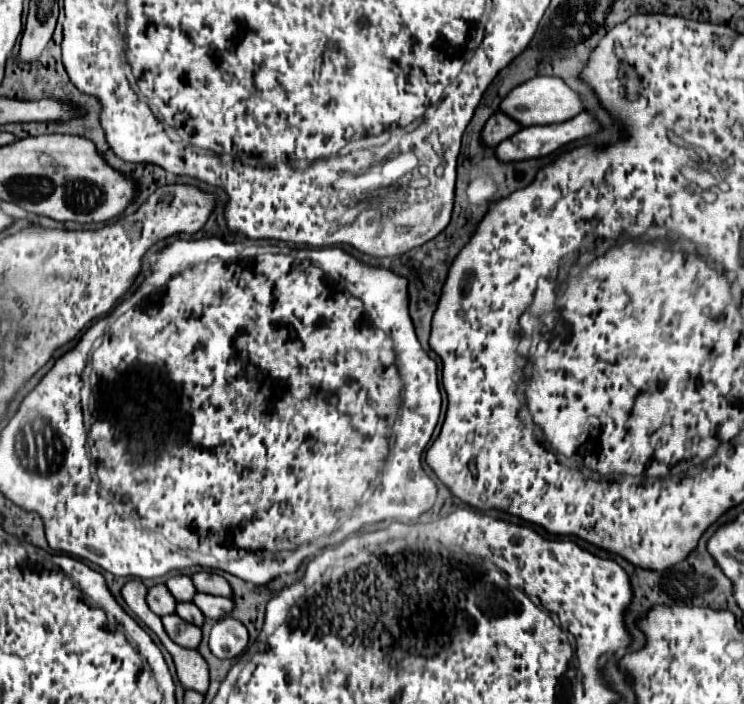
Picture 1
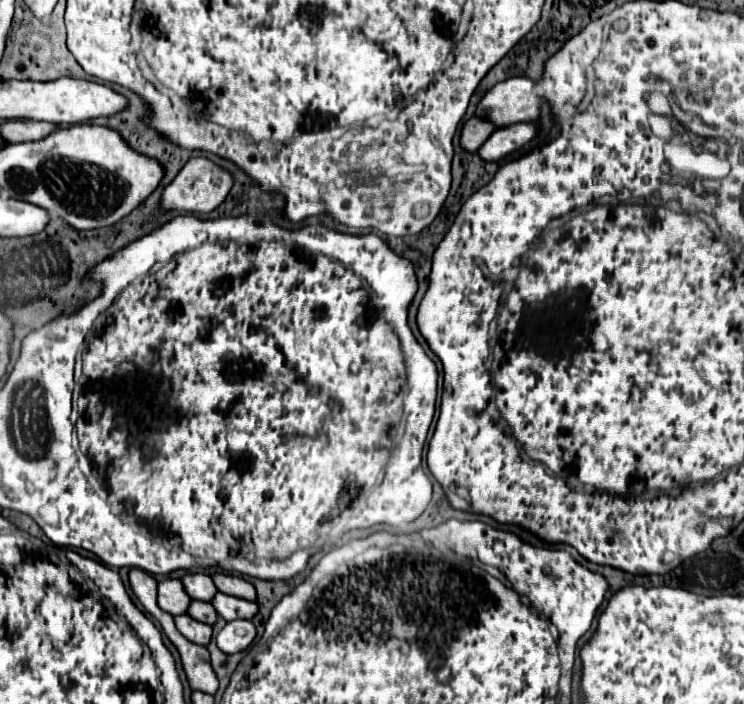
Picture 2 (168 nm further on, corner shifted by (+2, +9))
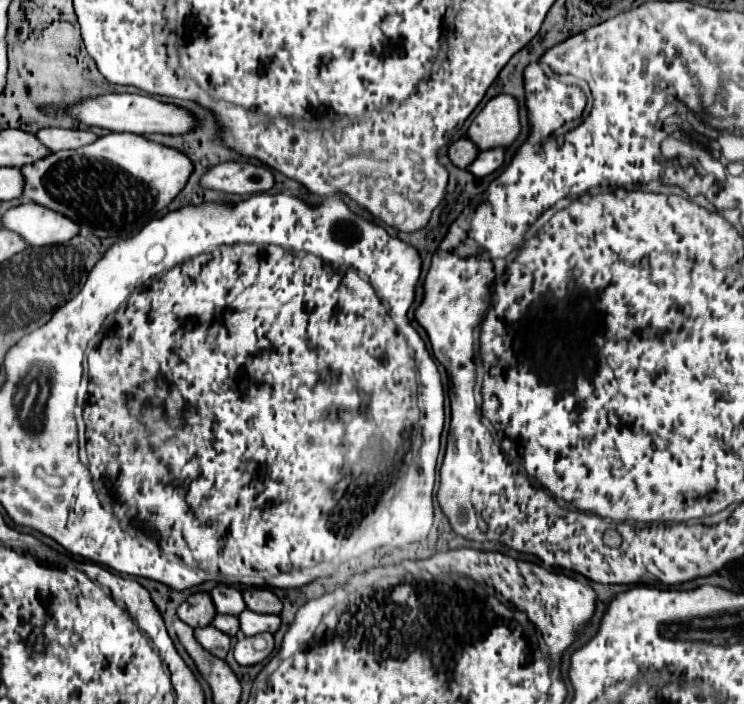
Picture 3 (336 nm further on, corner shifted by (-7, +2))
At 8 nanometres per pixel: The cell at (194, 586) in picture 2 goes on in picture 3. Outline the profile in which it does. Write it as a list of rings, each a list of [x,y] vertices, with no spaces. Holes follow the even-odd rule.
[[[218,584],[208,594],[212,596],[212,602],[214,602],[218,614],[238,616],[238,612],[242,612],[242,608],[246,606],[240,590],[234,586],[228,586],[228,584]]]

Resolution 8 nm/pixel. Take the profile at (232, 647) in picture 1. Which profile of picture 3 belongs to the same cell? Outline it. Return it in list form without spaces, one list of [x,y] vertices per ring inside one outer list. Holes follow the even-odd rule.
[[[262,632],[262,634],[256,634],[256,636],[240,638],[234,646],[234,658],[236,658],[238,664],[250,666],[250,664],[258,664],[264,658],[268,658],[272,650],[274,650],[272,634]]]

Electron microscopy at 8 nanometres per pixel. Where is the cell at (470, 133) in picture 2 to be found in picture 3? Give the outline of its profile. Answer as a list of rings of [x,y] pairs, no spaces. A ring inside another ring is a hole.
[[[466,136],[460,138],[458,142],[454,142],[454,144],[450,146],[450,150],[448,150],[450,160],[452,160],[458,168],[468,168],[478,154],[480,154],[480,148],[478,148],[470,138],[466,138]]]

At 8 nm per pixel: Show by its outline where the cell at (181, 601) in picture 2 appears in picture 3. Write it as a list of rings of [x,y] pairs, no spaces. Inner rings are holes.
[[[196,592],[188,596],[180,606],[178,606],[178,618],[186,622],[192,628],[198,626],[208,626],[210,620],[214,618],[216,610],[210,600],[210,594],[206,594],[206,610],[204,610],[204,592]]]

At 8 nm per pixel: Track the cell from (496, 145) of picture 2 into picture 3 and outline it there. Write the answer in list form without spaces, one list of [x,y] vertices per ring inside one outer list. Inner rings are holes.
[[[498,146],[492,150],[484,150],[478,154],[478,158],[474,160],[474,164],[470,164],[470,170],[474,172],[474,176],[484,178],[488,174],[492,174],[494,170],[498,170],[504,164],[506,158],[506,148]]]

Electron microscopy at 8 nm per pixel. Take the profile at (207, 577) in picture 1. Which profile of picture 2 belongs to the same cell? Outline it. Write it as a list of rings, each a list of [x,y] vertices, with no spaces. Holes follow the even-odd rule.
[[[215,573],[211,575],[217,589],[225,595],[233,595],[233,597],[241,597],[241,599],[247,599],[247,601],[255,601],[257,599],[257,591],[255,587],[241,579],[241,577],[235,577],[235,575],[223,575],[223,573]]]

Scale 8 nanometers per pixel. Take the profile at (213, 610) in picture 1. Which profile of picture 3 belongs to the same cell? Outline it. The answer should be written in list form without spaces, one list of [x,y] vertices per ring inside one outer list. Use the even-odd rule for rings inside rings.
[[[242,610],[240,616],[240,630],[246,636],[254,636],[258,632],[276,632],[280,626],[280,616],[278,614],[258,614],[250,610]]]

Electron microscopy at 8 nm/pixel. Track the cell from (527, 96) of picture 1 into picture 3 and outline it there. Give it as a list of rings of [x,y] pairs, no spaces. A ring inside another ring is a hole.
[[[510,94],[492,98],[468,128],[470,140],[480,144],[480,150],[510,146],[522,132],[518,100]]]

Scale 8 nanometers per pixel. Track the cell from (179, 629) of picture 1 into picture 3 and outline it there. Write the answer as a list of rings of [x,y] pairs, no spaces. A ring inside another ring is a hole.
[[[206,626],[206,628],[196,628],[194,636],[202,644],[204,650],[208,650],[210,654],[214,654],[218,658],[226,658],[228,650],[230,650],[230,636],[228,634],[216,630],[214,626]]]

